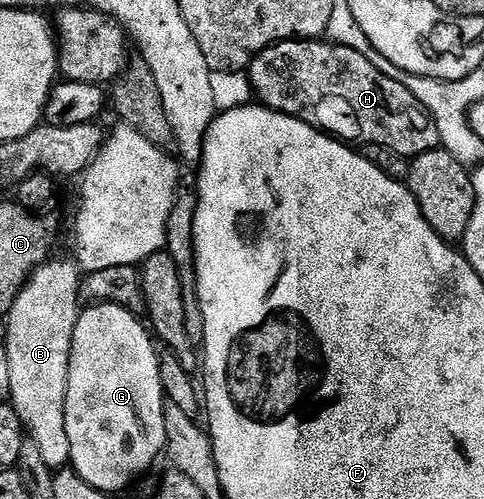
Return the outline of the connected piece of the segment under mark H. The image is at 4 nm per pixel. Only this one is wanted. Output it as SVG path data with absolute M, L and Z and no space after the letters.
M329 40L275 42L250 61L248 73L250 87L253 88L257 101L266 109L306 122L343 143L380 144L411 160L429 150L439 149L440 132L424 104L416 100L416 96L412 96L412 92L408 92L404 84L396 84L396 80L384 76L384 72L372 68L372 64L368 64L368 60L364 60L364 56L360 56L360 52L352 48L344 48Z

